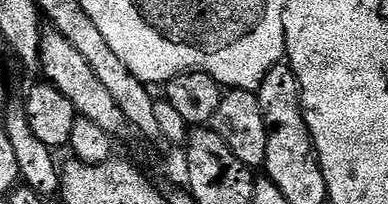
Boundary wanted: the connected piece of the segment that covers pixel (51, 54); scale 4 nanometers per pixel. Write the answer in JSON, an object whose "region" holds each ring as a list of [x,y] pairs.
{"region":[[[53,27],[43,30],[41,35],[40,64],[44,71],[47,84],[58,87],[60,91],[76,108],[77,114],[98,123],[107,133],[112,134],[113,138],[120,139],[124,133],[124,128],[129,128],[129,121],[124,117],[123,111],[114,101],[110,91],[105,84],[98,79],[93,67],[87,61],[85,55],[78,51],[78,47],[66,37],[61,31]]]}

